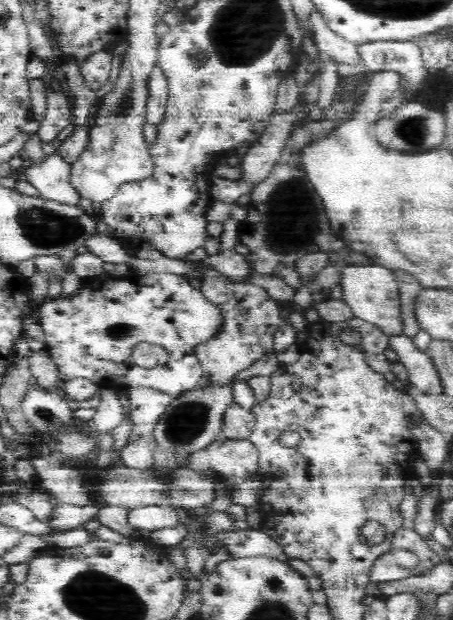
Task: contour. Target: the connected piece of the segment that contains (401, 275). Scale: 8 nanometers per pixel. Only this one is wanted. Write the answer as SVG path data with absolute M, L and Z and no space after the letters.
M392 270L398 282L401 319L403 320L403 334L411 339L418 333L420 325L415 315L415 300L422 292L420 282L410 276L406 270Z

